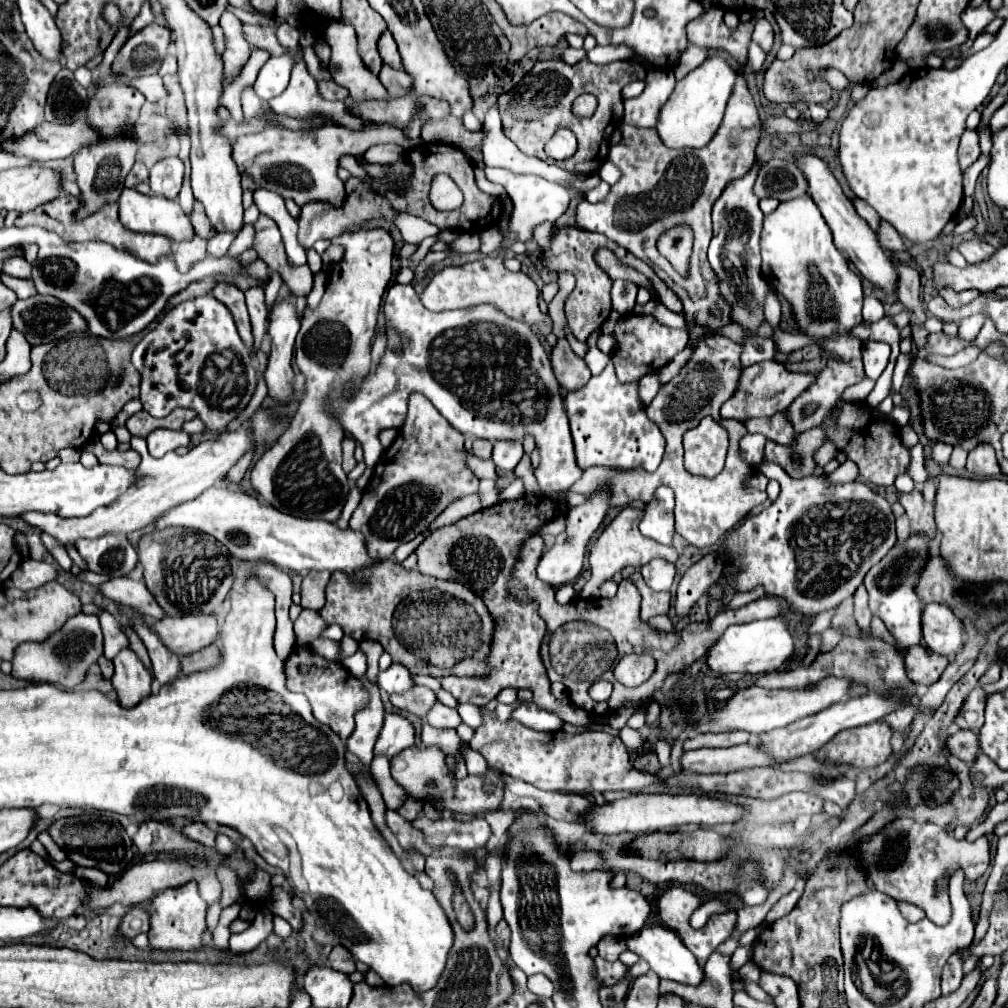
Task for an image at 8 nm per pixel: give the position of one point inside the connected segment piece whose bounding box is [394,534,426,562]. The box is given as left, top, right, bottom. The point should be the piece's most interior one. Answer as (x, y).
(403, 550)

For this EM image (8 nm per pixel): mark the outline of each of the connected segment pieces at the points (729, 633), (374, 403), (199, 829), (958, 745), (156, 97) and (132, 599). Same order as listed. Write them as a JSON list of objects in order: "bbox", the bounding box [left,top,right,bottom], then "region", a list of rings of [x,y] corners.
[{"bbox":[708,618,794,674],"region":[[[766,618],[748,624],[730,626],[722,638],[712,646],[708,664],[714,672],[748,672],[748,674],[772,674],[778,672],[788,660],[794,658],[794,640],[788,624],[782,618]]]},{"bbox":[326,284,582,490],"region":[[[410,284],[390,286],[384,300],[384,316],[388,322],[386,326],[400,336],[402,350],[394,352],[386,348],[380,362],[370,368],[360,386],[348,382],[342,390],[330,392],[326,398],[328,414],[334,416],[342,430],[348,432],[364,448],[368,468],[374,468],[384,452],[378,438],[380,432],[386,428],[400,430],[408,412],[408,398],[412,392],[418,392],[436,406],[436,410],[452,424],[452,428],[466,436],[484,438],[490,442],[522,442],[526,436],[532,436],[540,452],[540,466],[534,476],[538,478],[542,490],[568,490],[582,476],[582,470],[576,466],[574,458],[574,444],[570,436],[564,398],[560,394],[560,384],[554,376],[548,352],[544,350],[538,334],[528,324],[504,316],[504,312],[500,312],[500,308],[492,308],[492,304],[478,304],[464,310],[430,312],[420,304],[418,294]]]},{"bbox":[180,822,216,848],"region":[[[194,822],[192,826],[184,826],[184,828],[180,828],[180,832],[186,834],[190,840],[196,840],[208,848],[214,848],[216,834],[210,828],[206,828],[206,824],[202,824],[202,822]]]},{"bbox":[948,730,980,764],"region":[[[960,730],[954,736],[948,738],[948,748],[952,754],[956,754],[960,760],[974,764],[978,752],[980,752],[980,742],[978,742],[978,732],[972,730]]]},{"bbox":[130,74,168,102],"region":[[[152,74],[152,76],[144,76],[144,78],[136,78],[136,80],[132,80],[130,82],[134,88],[138,88],[144,96],[146,96],[146,100],[148,102],[160,102],[160,100],[164,100],[166,96],[168,96],[168,90],[164,88],[164,84],[162,84],[162,76],[158,76],[158,74]]]},{"bbox":[100,578,166,620],"region":[[[114,578],[106,584],[102,584],[100,590],[106,598],[132,606],[136,612],[140,612],[142,616],[146,616],[150,620],[166,618],[166,612],[160,608],[160,604],[156,604],[154,596],[148,592],[144,582],[134,582],[130,578]]]}]

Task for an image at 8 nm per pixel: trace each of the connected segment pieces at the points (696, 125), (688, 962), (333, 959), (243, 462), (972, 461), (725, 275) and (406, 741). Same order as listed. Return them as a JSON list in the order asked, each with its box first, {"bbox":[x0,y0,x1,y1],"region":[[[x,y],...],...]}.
[{"bbox":[656,56,738,148],"region":[[[710,56],[696,70],[692,70],[686,78],[682,78],[682,82],[676,84],[672,96],[660,110],[660,120],[658,120],[656,130],[662,138],[662,142],[668,148],[702,148],[702,146],[706,146],[720,126],[726,102],[736,84],[736,76],[738,76],[736,68],[730,66],[724,56]]]},{"bbox":[626,924,704,986],"region":[[[646,924],[638,932],[634,932],[630,938],[626,938],[626,946],[634,954],[638,954],[642,960],[646,960],[650,970],[654,970],[658,974],[658,978],[666,978],[666,980],[674,980],[674,982],[682,982],[682,984],[692,984],[692,986],[698,986],[704,978],[704,972],[698,966],[696,956],[682,944],[678,934],[672,932],[670,928]]]},{"bbox":[330,946,356,974],"region":[[[334,946],[334,950],[330,952],[330,966],[338,972],[344,972],[344,974],[356,972],[354,956],[344,946]]]},{"bbox":[228,452,253,483],"region":[[[247,452],[244,456],[237,462],[237,464],[228,472],[228,479],[233,483],[239,483],[248,468],[251,465],[253,452]]]},{"bbox":[966,444,1002,478],"region":[[[978,444],[968,454],[966,470],[974,478],[998,478],[998,476],[1002,476],[1002,470],[1000,470],[996,454],[994,454],[994,448],[988,446],[988,444]]]},{"bbox":[708,170,768,328],"region":[[[750,170],[742,178],[734,180],[726,186],[722,196],[716,200],[712,210],[712,224],[714,224],[714,238],[708,248],[708,260],[714,272],[720,278],[722,296],[732,306],[732,320],[746,328],[758,328],[764,320],[762,302],[768,294],[768,282],[760,270],[760,230],[762,230],[762,210],[758,206],[758,196],[752,192],[756,182],[758,170]]]},{"bbox":[374,714,414,758],"region":[[[386,714],[382,732],[374,748],[374,756],[392,758],[398,752],[410,748],[412,744],[414,744],[414,726],[398,714]]]}]

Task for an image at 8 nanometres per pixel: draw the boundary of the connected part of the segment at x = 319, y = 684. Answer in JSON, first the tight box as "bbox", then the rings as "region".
{"bbox":[286,610,366,740],"region":[[[316,610],[300,612],[298,620],[294,622],[296,644],[294,644],[292,654],[286,660],[286,688],[290,692],[306,694],[306,698],[312,706],[314,718],[320,720],[322,724],[328,724],[338,736],[342,736],[342,740],[346,740],[354,730],[354,714],[362,706],[362,700],[366,700],[366,692],[364,692],[362,684],[356,684],[356,678],[350,672],[346,672],[346,668],[342,664],[324,660],[322,656],[312,652],[310,642],[314,638],[318,638],[326,628],[328,628],[328,624],[324,624],[324,620],[320,618],[320,614]]]}

